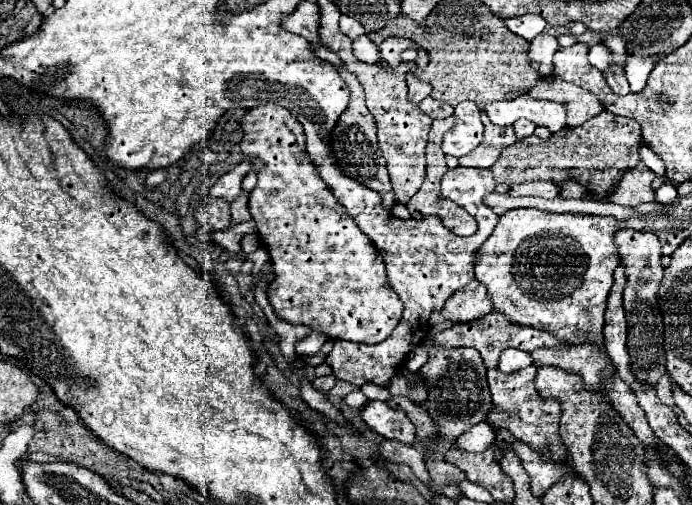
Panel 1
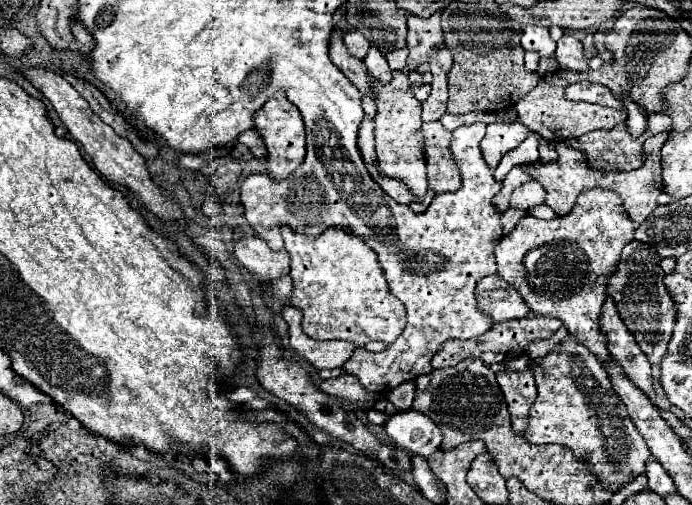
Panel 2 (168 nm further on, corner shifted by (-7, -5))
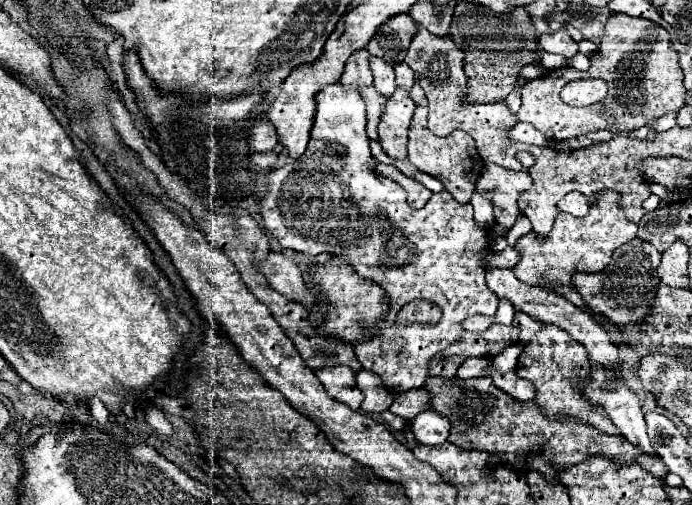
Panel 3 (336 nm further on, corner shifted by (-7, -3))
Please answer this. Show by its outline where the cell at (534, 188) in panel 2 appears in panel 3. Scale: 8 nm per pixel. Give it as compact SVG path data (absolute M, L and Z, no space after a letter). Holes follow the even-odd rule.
M493 162L485 164L485 170L477 180L477 192L485 190L495 192L495 196L491 198L495 206L495 220L507 228L511 228L515 224L515 218L519 216L519 206L517 206L519 196L531 186L533 180L525 170L513 172Z

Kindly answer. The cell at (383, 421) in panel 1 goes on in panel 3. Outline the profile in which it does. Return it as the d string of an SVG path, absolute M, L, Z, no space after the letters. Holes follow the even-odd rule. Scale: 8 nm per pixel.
M425 410L411 420L411 432L419 444L443 444L449 436L449 420Z

